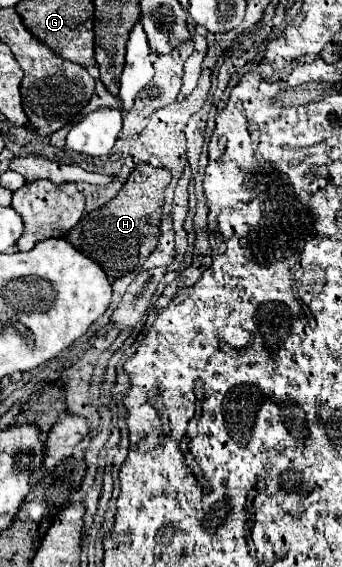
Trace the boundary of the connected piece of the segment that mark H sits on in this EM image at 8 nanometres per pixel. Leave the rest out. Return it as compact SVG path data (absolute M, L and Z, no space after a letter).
M138 165L120 193L108 201L104 207L90 211L82 217L82 221L72 227L66 235L66 241L72 243L82 255L90 257L98 263L108 279L118 279L138 267L148 259L150 251L156 249L160 239L160 221L162 221L162 205L164 191L170 183L168 169L154 169L150 165Z

